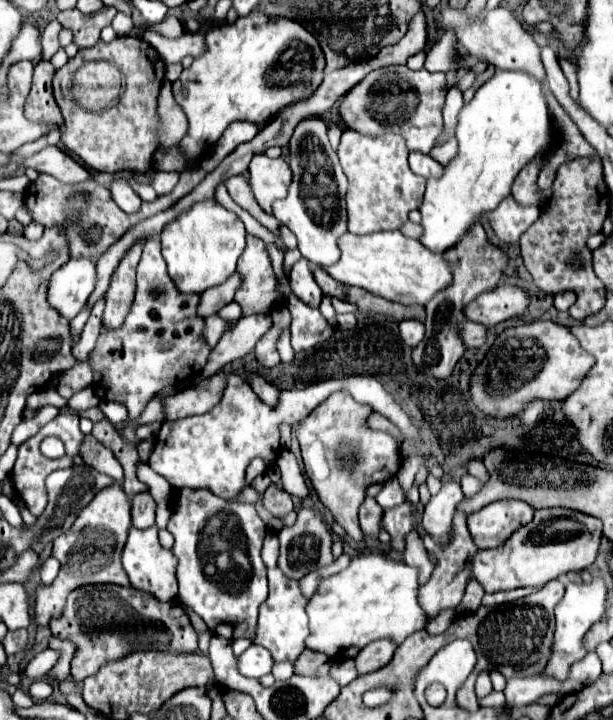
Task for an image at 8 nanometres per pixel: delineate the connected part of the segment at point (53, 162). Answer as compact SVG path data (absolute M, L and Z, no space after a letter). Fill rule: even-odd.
M48 146L40 150L32 158L24 160L24 166L50 174L64 184L78 184L78 182L86 182L92 178L90 172L80 162L76 162L70 154L66 154L58 146Z

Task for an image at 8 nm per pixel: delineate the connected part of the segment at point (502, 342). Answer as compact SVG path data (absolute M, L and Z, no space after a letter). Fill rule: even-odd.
M544 320L520 324L498 334L494 346L474 368L468 392L482 414L510 418L520 414L532 400L564 400L580 386L592 364L594 358L580 348L566 326Z

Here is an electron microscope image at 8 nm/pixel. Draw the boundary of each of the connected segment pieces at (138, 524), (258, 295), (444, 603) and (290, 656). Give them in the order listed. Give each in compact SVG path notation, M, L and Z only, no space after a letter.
M148 492L136 494L132 498L132 526L134 528L150 528L154 524L156 502Z
M252 234L246 236L246 250L238 260L238 274L242 276L242 286L234 294L234 302L242 306L242 316L270 314L284 302L266 244Z
M456 512L454 514L454 538L448 546L436 548L436 544L432 542L430 536L424 536L424 546L430 552L434 552L436 558L438 558L438 564L434 568L432 578L418 590L418 604L422 604L422 608L426 608L426 616L430 620L444 608L456 608L460 604L462 596L464 596L464 586L470 580L470 558L474 556L474 552L478 548L472 542L472 536L470 536L468 526L466 526L466 512Z
M268 532L264 538L264 544L262 544L262 560L268 568L270 594L262 602L262 608L258 614L258 628L256 628L254 644L264 646L272 654L274 662L294 662L300 656L300 652L304 650L304 640L310 634L308 616L306 616L308 598L300 592L296 580L290 580L282 572L278 572L276 558L278 558L278 538L274 532Z

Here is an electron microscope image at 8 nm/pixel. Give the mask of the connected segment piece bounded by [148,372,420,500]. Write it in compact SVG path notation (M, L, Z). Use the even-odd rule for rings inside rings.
M235 372L227 374L227 384L220 402L202 416L190 416L186 420L164 422L158 434L154 452L150 454L150 468L164 476L174 488L210 488L218 496L226 500L236 500L244 490L246 468L252 458L262 456L268 464L274 462L280 448L280 426L300 422L302 416L308 416L322 400L326 400L334 392L350 392L350 396L358 402L364 402L390 418L406 438L420 438L412 418L402 410L400 404L380 386L378 380L366 376L346 376L332 378L308 386L304 390L280 390L280 398L276 406L262 402L254 390Z

